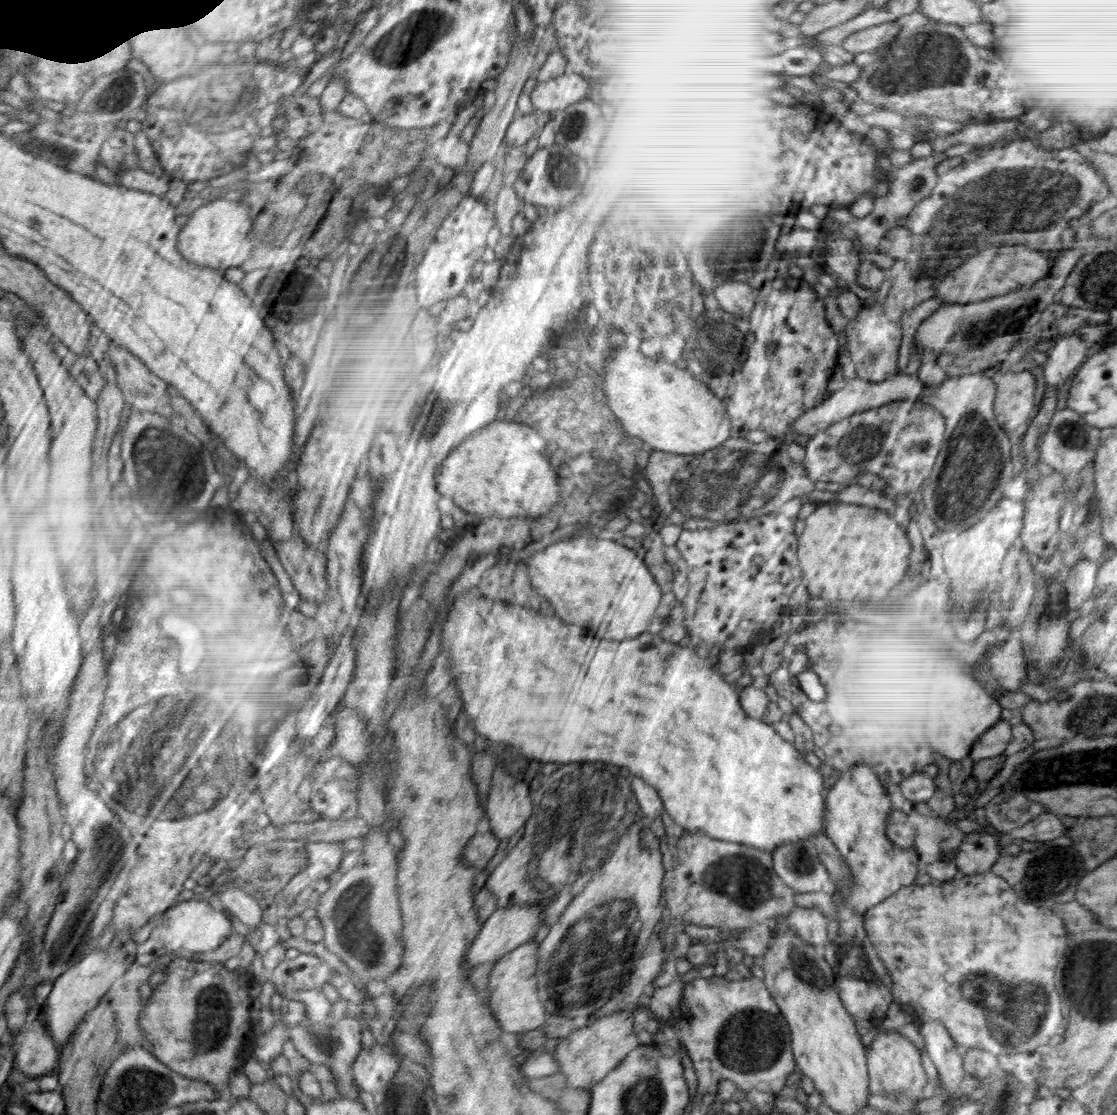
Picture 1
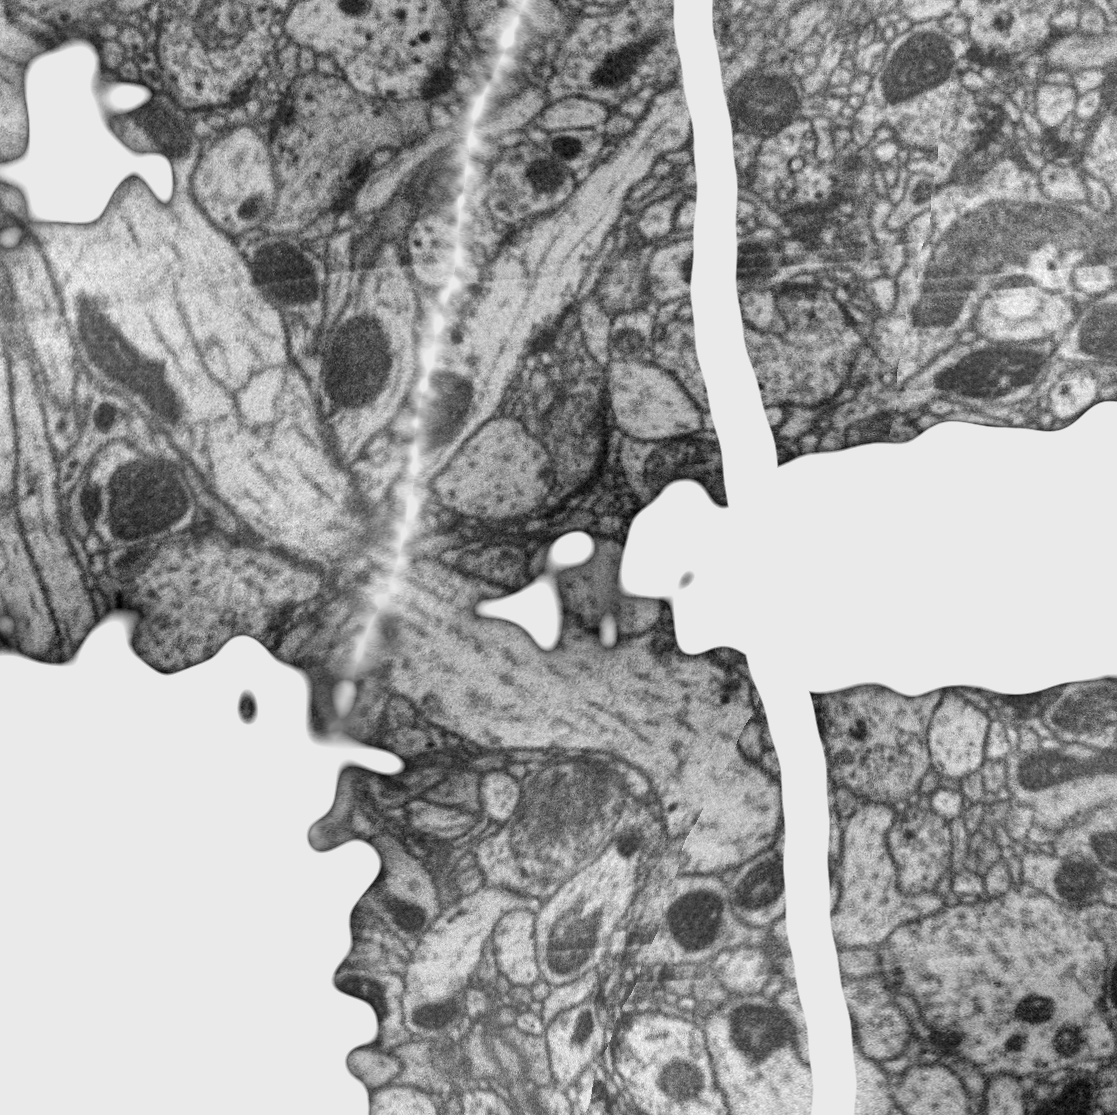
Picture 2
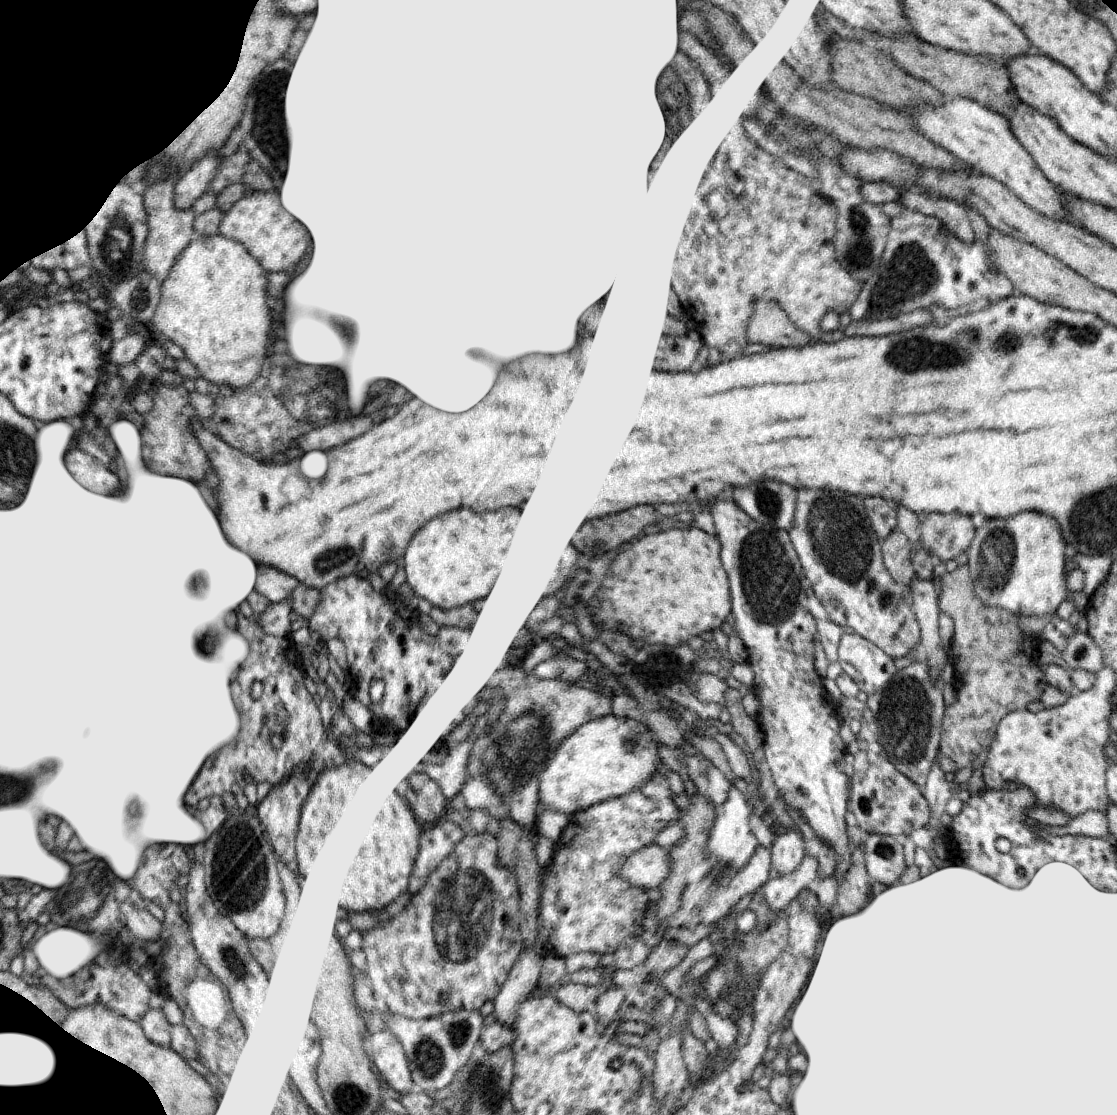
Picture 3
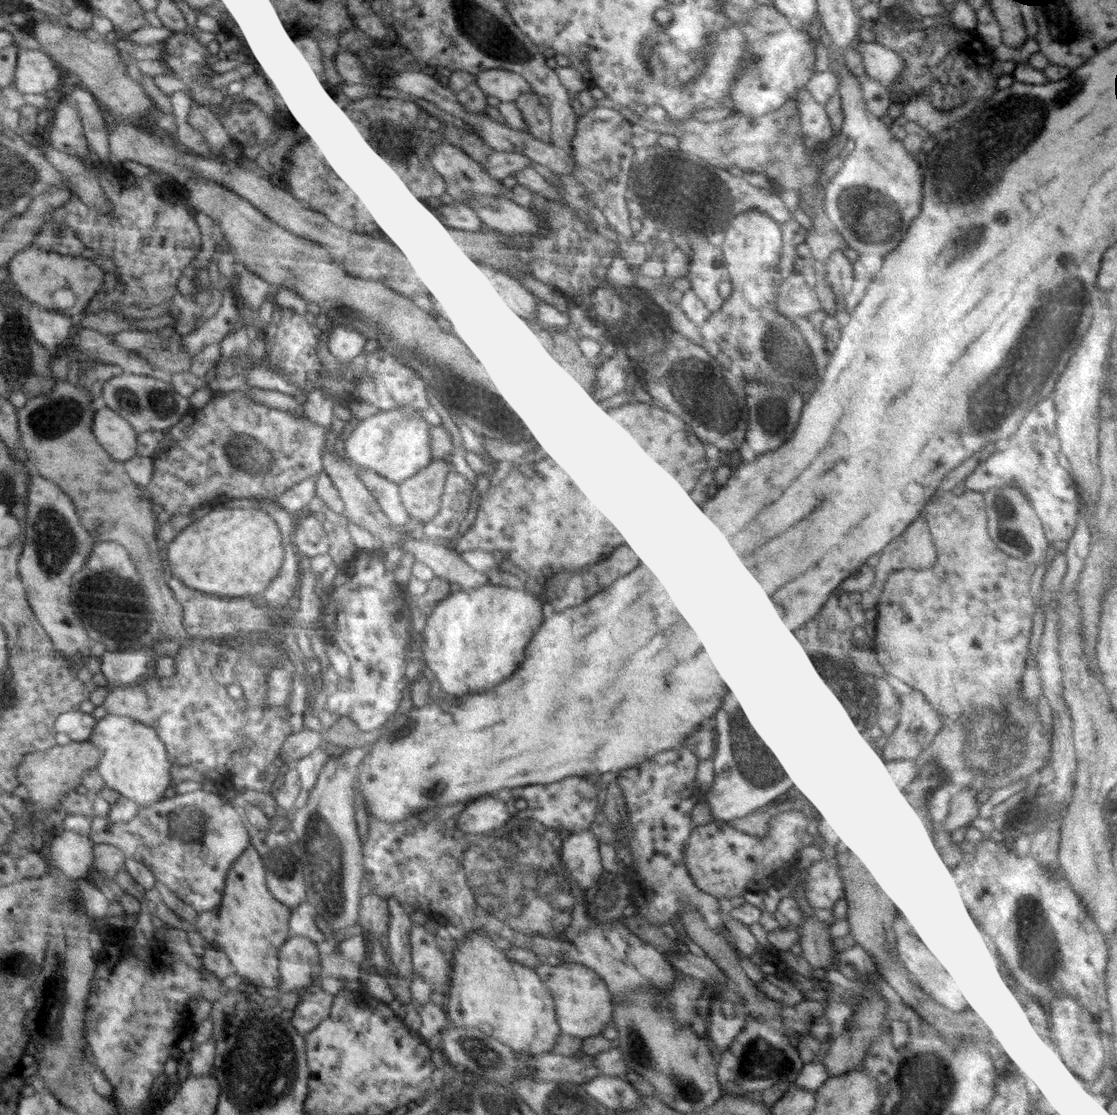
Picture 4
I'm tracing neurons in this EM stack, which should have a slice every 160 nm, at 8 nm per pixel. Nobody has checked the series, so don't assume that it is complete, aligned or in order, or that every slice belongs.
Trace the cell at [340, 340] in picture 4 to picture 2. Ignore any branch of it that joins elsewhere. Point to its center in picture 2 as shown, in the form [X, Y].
[757, 307]

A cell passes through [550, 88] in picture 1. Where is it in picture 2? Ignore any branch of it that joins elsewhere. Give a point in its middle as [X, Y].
[575, 113]

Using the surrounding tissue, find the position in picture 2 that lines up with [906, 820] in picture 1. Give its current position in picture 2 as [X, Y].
[925, 831]

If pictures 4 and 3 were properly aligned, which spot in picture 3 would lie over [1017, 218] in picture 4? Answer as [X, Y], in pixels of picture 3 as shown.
[1094, 436]

